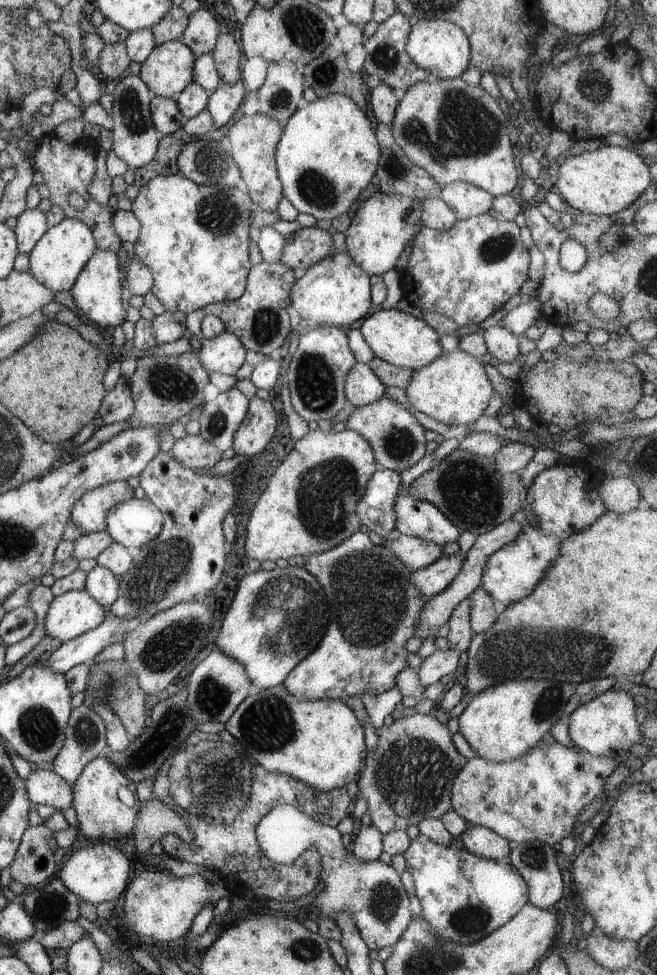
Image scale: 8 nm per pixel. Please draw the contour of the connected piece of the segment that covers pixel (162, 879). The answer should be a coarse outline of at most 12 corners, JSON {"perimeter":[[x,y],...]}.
{"perimeter":[[162,867],[133,878],[126,925],[146,944],[188,936],[222,880]]}

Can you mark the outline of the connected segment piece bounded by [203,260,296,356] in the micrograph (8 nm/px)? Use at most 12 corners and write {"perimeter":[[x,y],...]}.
{"perimeter":[[252,265],[244,294],[209,304],[252,352],[284,344],[296,276]]}

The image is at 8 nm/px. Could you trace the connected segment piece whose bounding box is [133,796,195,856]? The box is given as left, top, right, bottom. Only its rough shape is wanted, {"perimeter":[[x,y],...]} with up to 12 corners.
{"perimeter":[[154,796],[137,812],[133,835],[148,856],[163,836],[195,837],[188,821]]}

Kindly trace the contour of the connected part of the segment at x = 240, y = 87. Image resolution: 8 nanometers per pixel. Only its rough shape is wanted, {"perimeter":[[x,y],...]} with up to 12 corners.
{"perimeter":[[240,80],[221,82],[207,109],[215,129],[224,126],[244,100]]}

